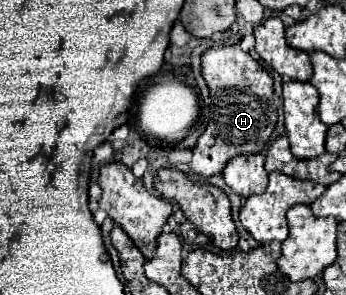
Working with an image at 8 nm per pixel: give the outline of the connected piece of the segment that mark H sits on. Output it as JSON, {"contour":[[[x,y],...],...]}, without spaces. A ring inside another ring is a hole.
{"contour":[[[238,44],[210,48],[202,56],[202,76],[210,88],[212,110],[206,130],[200,134],[190,168],[202,176],[222,174],[230,158],[238,154],[258,154],[268,148],[276,126],[276,106],[272,76]]]}

